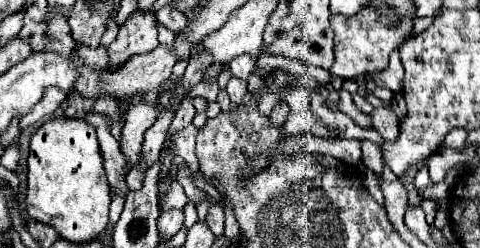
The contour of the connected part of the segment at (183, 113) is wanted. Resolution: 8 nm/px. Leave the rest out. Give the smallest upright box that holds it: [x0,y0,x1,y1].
[165,96,195,148]

